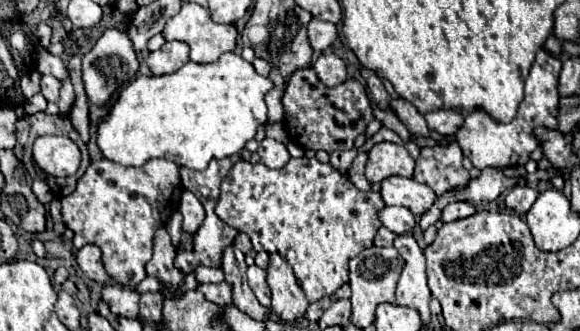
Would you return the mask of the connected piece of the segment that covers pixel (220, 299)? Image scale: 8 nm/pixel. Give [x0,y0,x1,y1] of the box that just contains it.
[197,281,233,305]

